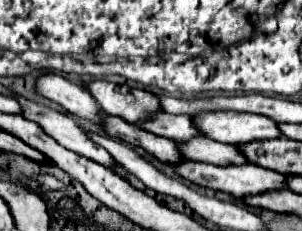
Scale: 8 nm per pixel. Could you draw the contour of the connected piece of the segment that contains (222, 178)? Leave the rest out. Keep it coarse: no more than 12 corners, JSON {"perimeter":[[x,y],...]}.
{"perimeter":[[168,164],[202,188],[232,196],[286,188],[284,174],[256,164]]}

